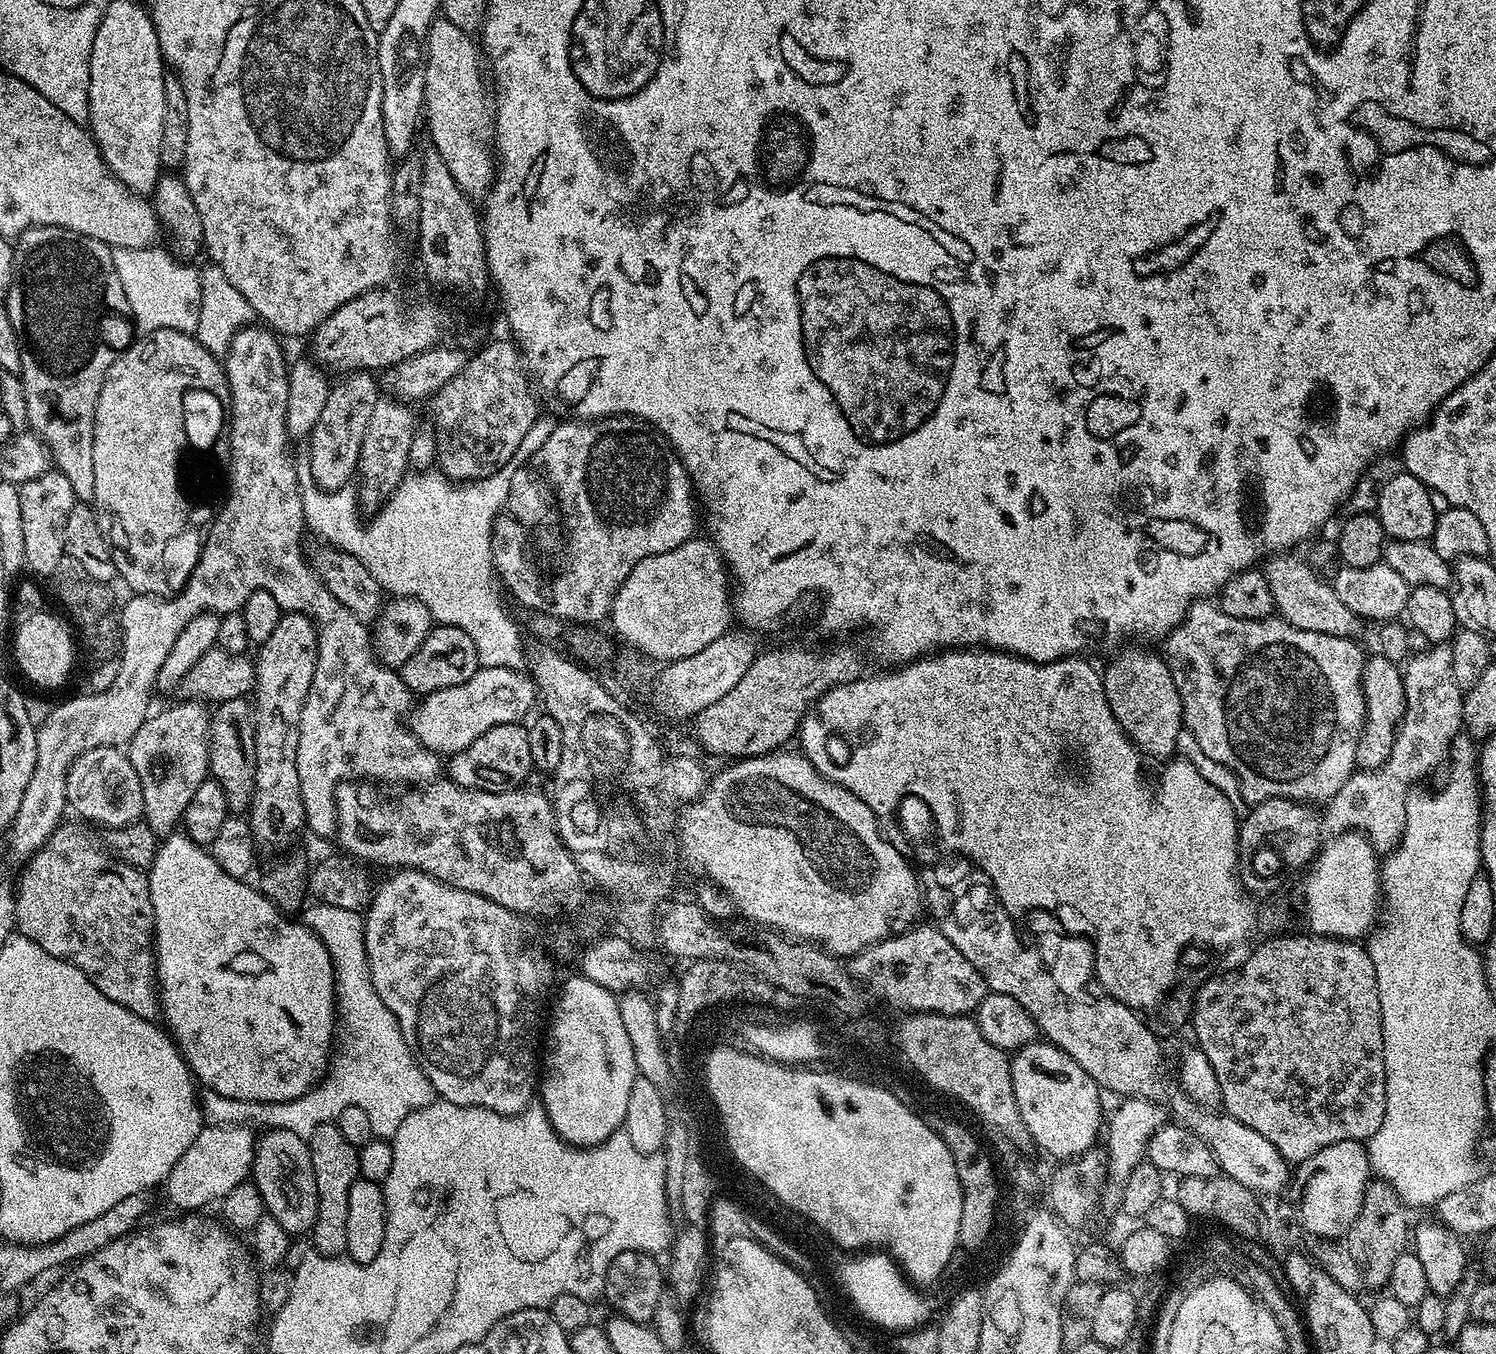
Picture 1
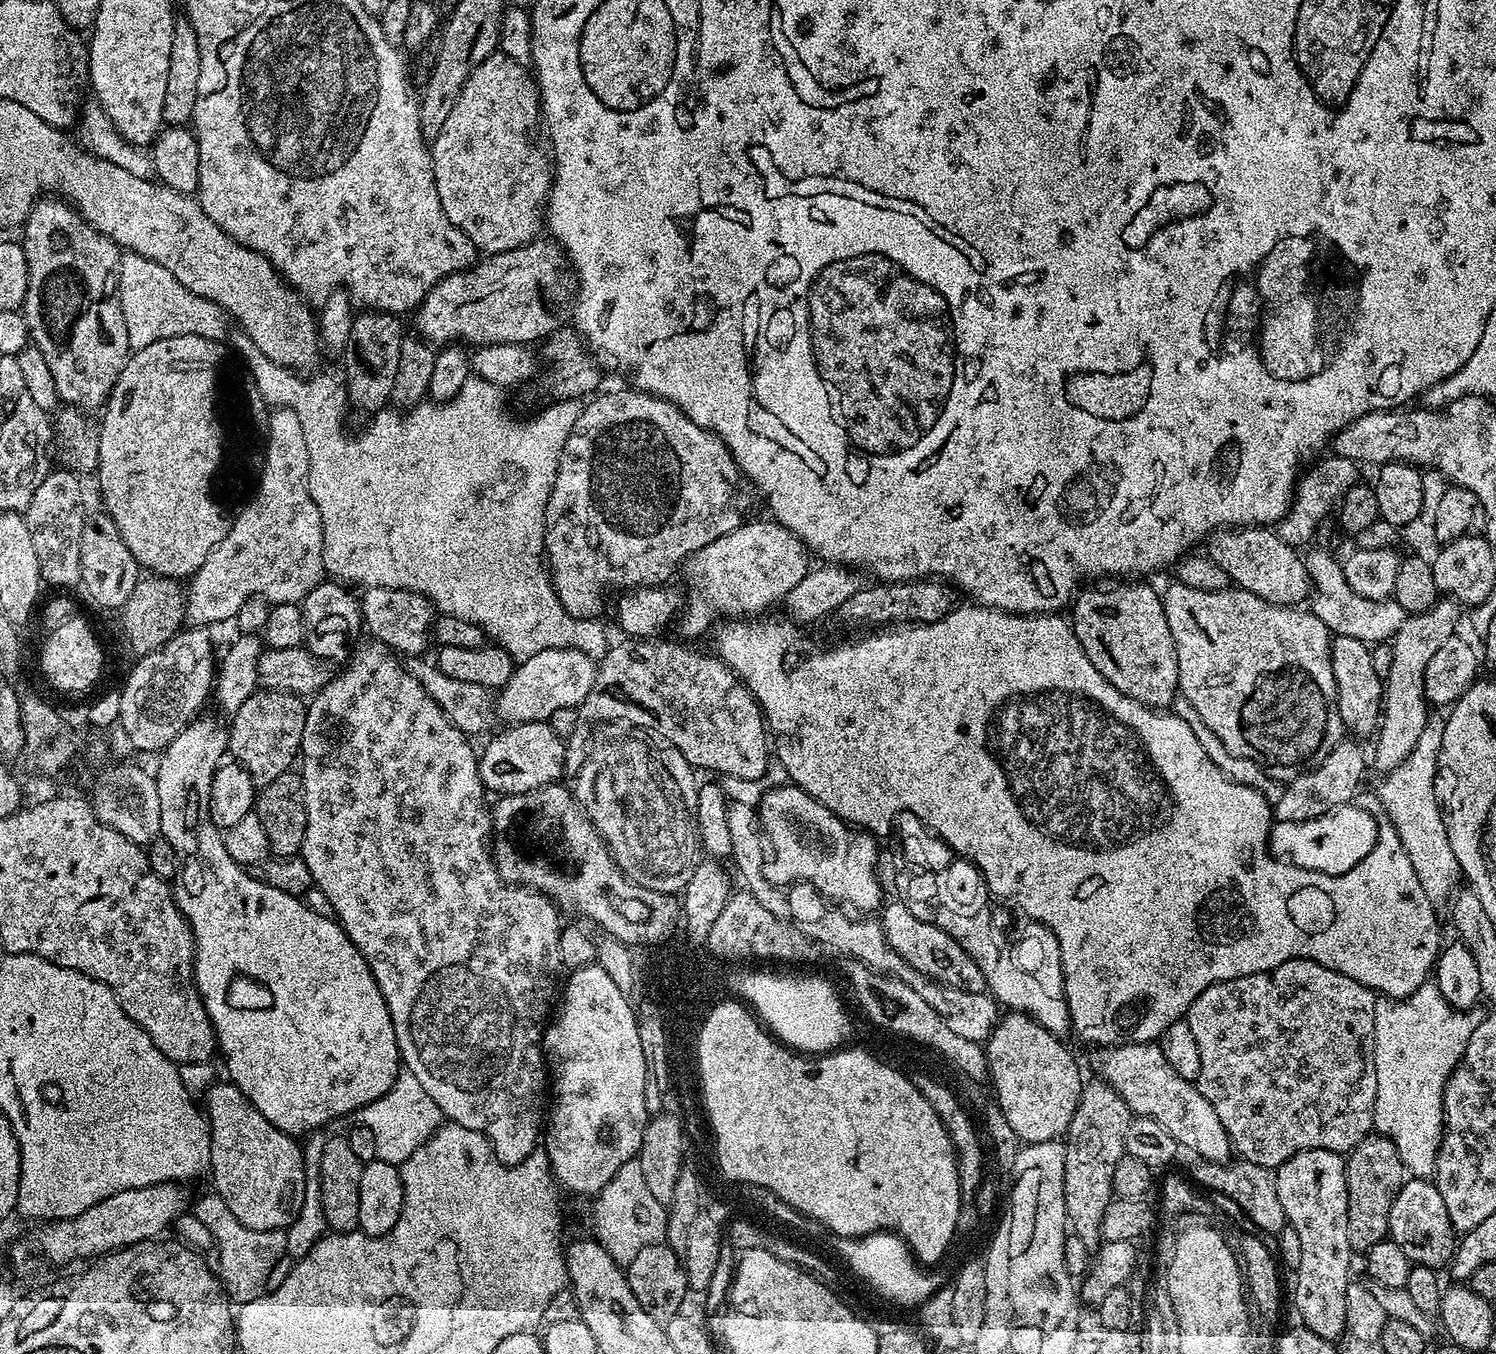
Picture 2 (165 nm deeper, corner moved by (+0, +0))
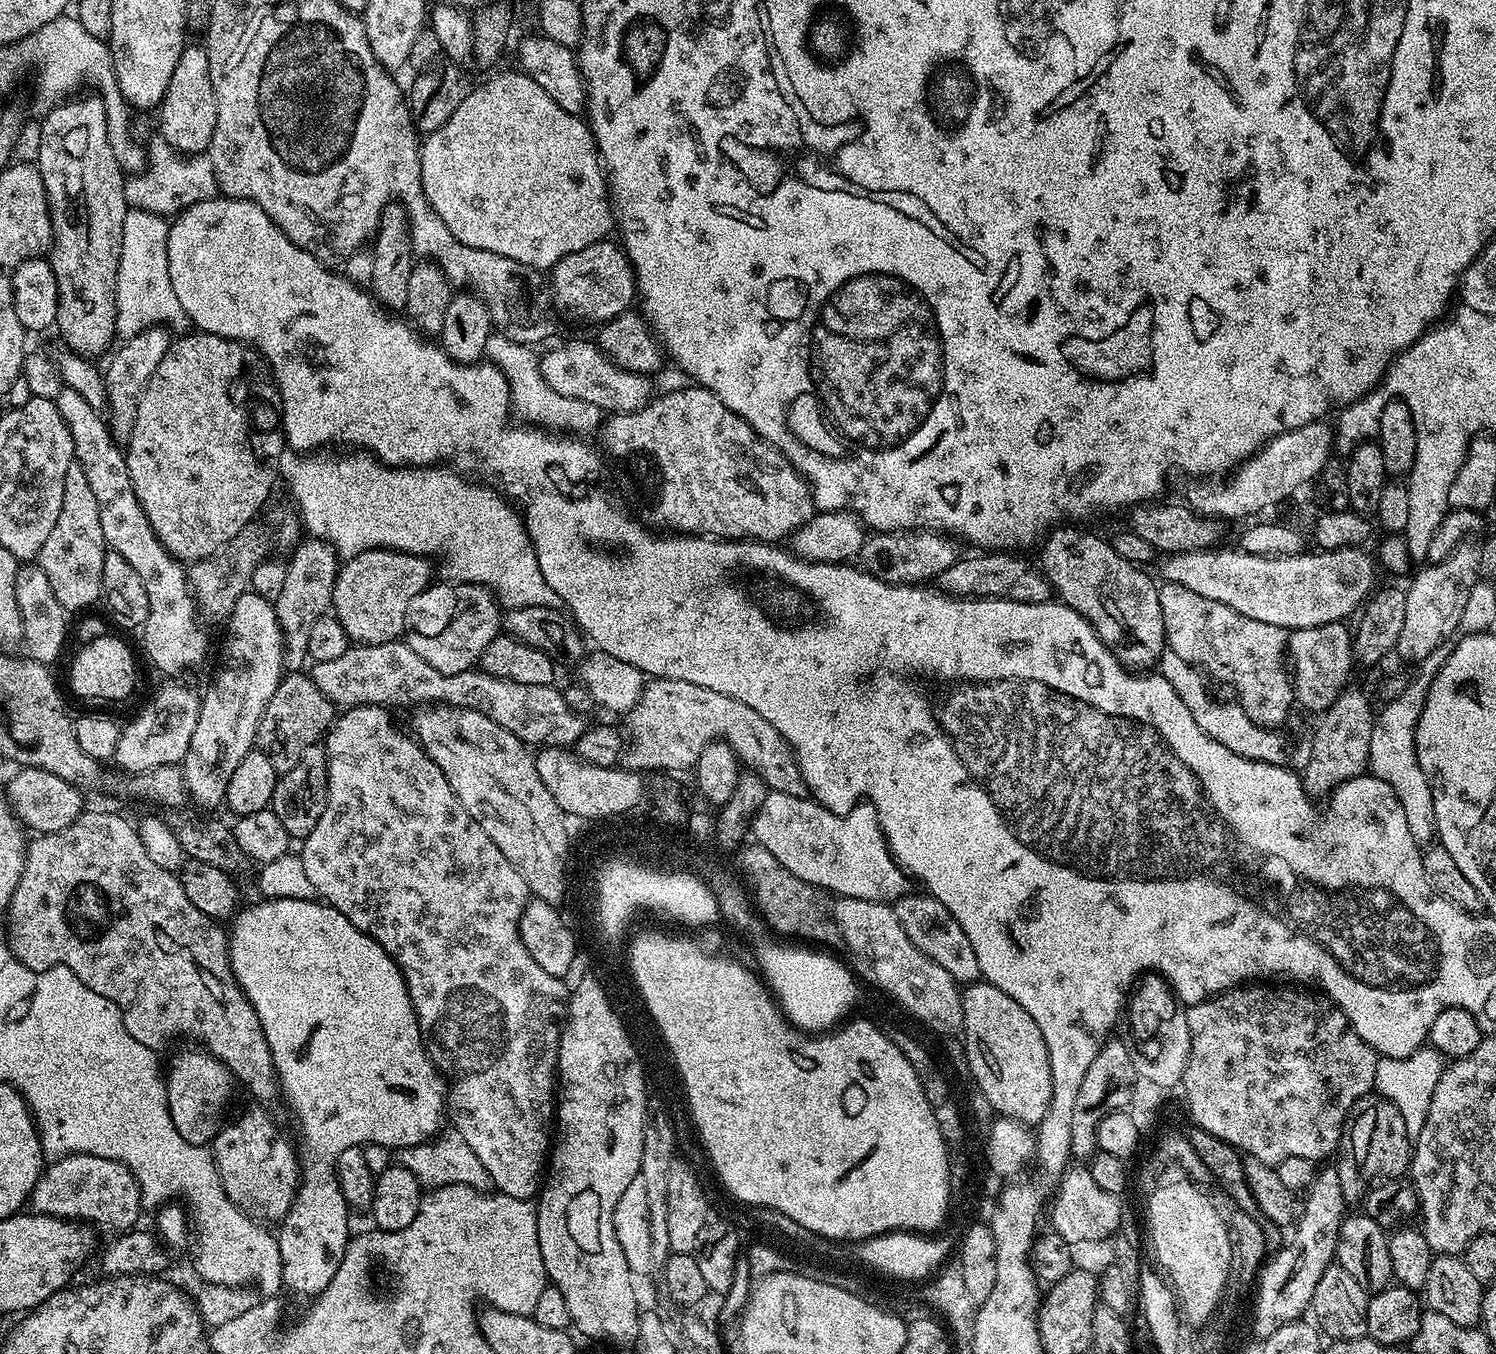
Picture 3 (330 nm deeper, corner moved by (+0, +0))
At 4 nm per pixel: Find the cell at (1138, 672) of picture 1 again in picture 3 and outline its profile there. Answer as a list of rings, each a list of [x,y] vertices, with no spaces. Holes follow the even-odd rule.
[[[1056,526],[1051,529],[1043,537],[1040,548],[1040,560],[1038,566],[1044,571],[1044,576],[1052,583],[1052,591],[1058,597],[1059,603],[1065,604],[1068,608],[1074,609],[1078,614],[1082,614],[1086,618],[1086,622],[1090,622],[1090,626],[1098,634],[1098,638],[1112,651],[1114,658],[1125,668],[1129,670],[1148,670],[1148,668],[1159,661],[1161,654],[1166,651],[1166,641],[1164,639],[1164,623],[1162,622],[1162,602],[1158,602],[1158,594],[1160,589],[1157,581],[1147,576],[1145,569],[1139,564],[1131,564],[1126,562],[1126,558],[1122,558],[1118,554],[1114,554],[1111,543],[1107,539],[1103,540],[1100,536],[1095,536],[1092,532],[1087,532],[1084,526]]]

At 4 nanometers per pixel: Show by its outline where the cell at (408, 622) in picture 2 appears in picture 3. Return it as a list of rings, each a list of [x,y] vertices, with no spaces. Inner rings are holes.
[[[433,582],[410,602],[406,641],[419,658],[441,674],[475,669],[482,650],[502,632],[502,608],[492,591],[480,584]]]

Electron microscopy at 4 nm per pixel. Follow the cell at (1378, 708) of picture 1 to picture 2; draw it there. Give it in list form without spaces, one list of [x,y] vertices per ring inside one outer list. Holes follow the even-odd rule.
[[[1333,635],[1332,669],[1336,683],[1336,701],[1345,729],[1356,738],[1371,737],[1382,719],[1384,703],[1384,681],[1374,670],[1372,648],[1358,638]]]

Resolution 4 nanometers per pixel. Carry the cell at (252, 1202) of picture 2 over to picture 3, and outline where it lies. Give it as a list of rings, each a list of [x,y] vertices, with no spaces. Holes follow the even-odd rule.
[[[200,1046],[188,1047],[192,1048],[174,1053],[172,1061],[166,1064],[168,1109],[174,1118],[174,1130],[178,1130],[182,1138],[193,1142],[208,1142],[215,1137],[218,1125],[225,1119],[224,1107],[228,1104],[234,1077],[217,1056],[211,1056]]]

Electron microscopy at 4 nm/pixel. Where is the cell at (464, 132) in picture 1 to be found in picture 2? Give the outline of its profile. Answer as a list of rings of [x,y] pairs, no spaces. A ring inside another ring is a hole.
[[[497,50],[472,71],[466,86],[462,86],[462,94],[458,98],[458,102],[454,102],[454,110],[450,110],[450,115],[446,117],[446,122],[442,126],[442,134],[438,134],[438,138],[431,141],[432,169],[438,186],[438,198],[442,202],[442,210],[446,210],[446,218],[450,218],[450,222],[454,226],[458,226],[458,230],[462,230],[462,234],[466,234],[466,238],[470,238],[472,245],[481,253],[491,254],[523,248],[525,244],[531,244],[533,240],[537,239],[539,232],[536,231],[539,228],[541,231],[542,209],[545,207],[548,194],[552,190],[552,173],[554,171],[545,149],[543,152],[542,149],[536,148],[535,142],[532,141],[532,131],[538,128],[541,120],[540,90],[536,87],[533,73],[525,65]]]

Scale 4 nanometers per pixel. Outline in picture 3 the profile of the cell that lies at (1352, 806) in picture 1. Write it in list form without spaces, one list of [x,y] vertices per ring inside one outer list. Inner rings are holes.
[[[1465,542],[1442,562],[1425,563],[1421,568],[1424,569],[1420,573],[1417,571],[1407,581],[1406,618],[1403,619],[1402,632],[1398,634],[1394,649],[1395,655],[1400,655],[1404,660],[1412,660],[1411,662],[1426,658],[1426,654],[1430,654],[1434,646],[1442,646],[1442,642],[1457,635],[1456,627],[1464,620],[1464,611],[1468,608],[1468,599],[1472,596],[1472,587],[1480,572],[1480,552],[1472,542]]]

